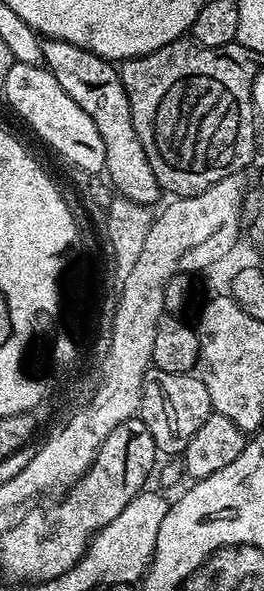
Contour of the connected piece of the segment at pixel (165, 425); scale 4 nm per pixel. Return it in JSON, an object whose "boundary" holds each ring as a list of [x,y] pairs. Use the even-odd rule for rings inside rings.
{"boundary":[[[149,369],[146,373],[138,418],[146,425],[146,429],[150,429],[150,437],[154,437],[154,445],[161,456],[183,456],[186,445],[190,445],[190,437],[198,433],[202,421],[212,414],[210,393],[206,393],[203,378],[192,373],[183,375],[155,369]]]}

